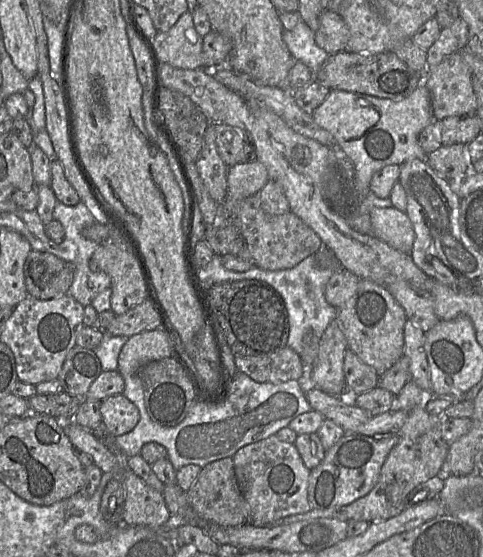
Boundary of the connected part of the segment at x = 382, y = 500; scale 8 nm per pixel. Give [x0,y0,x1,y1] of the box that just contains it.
[273,404,449,525]

